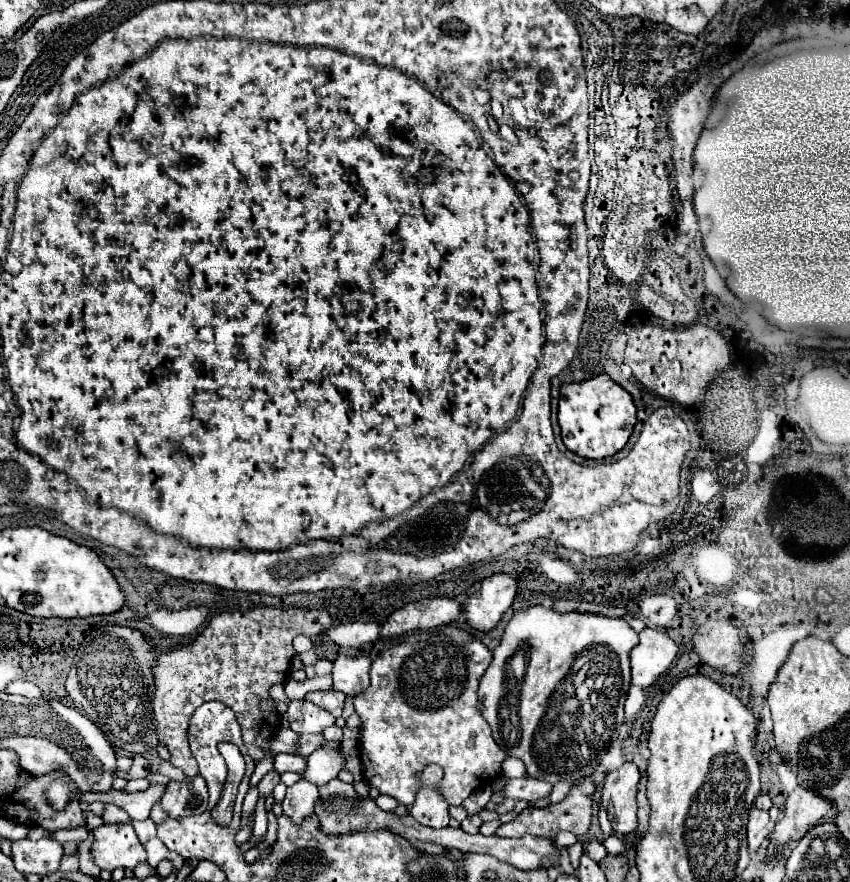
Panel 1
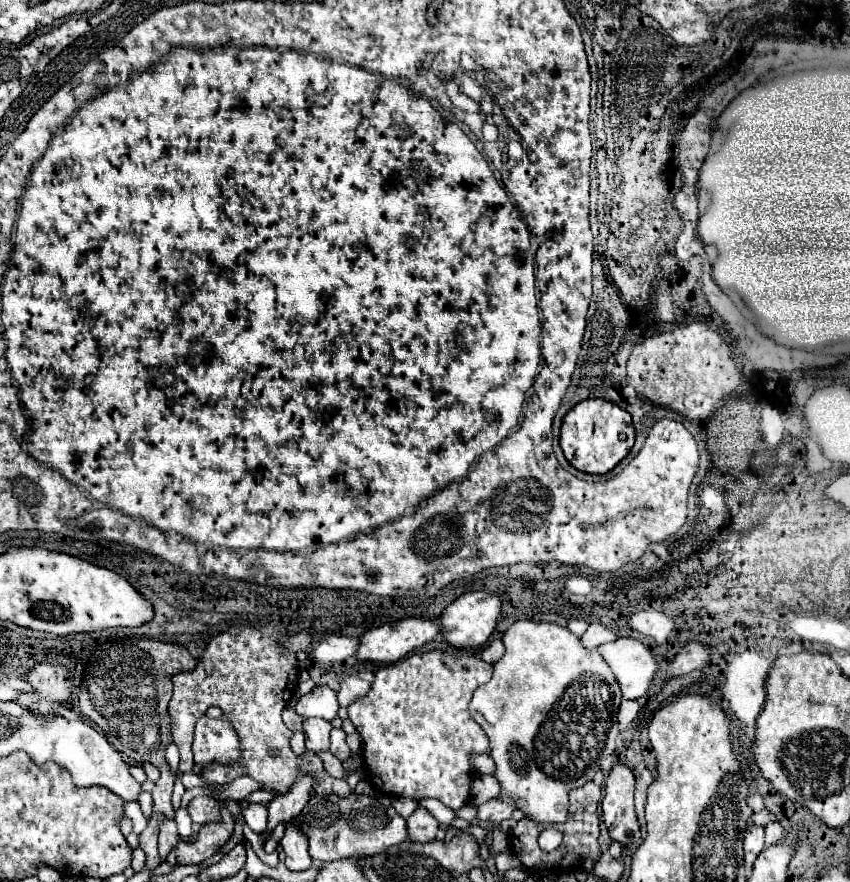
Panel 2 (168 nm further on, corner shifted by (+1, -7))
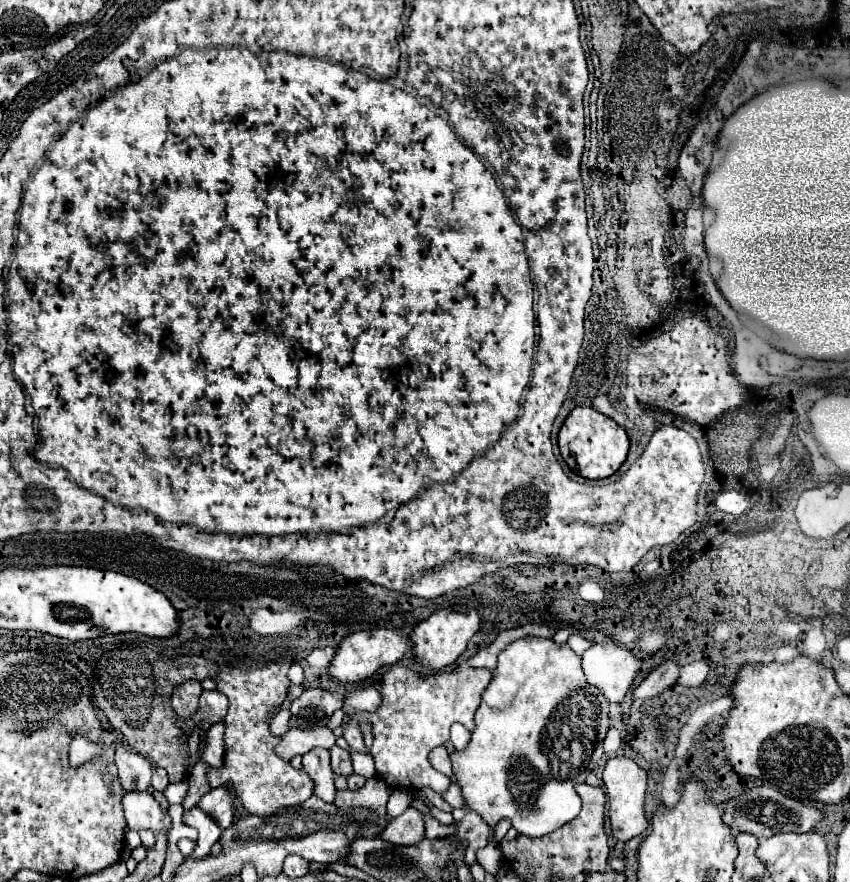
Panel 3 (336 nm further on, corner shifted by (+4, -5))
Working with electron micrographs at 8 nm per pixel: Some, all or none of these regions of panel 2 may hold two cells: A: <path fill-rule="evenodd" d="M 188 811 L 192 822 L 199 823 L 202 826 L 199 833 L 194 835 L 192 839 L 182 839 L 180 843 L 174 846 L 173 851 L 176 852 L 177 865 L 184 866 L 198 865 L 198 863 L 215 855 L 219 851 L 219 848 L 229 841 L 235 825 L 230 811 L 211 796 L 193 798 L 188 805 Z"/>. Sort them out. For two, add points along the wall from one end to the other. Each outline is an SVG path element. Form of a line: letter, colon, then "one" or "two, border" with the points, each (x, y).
A: two, border (222, 805), (220, 807), (221, 818), (218, 821), (206, 822), (202, 825)

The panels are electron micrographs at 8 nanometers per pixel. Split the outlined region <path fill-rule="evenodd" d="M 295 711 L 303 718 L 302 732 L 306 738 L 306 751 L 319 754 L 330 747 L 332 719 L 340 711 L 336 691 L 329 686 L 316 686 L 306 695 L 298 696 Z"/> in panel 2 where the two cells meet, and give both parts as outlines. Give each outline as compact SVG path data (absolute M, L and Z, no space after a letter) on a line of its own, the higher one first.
M316 686L306 695L298 696L294 708L303 719L316 717L330 722L340 711L336 691L329 686Z
M321 718L303 719L302 732L306 738L306 751L319 754L330 747L330 734L333 727L330 721Z

